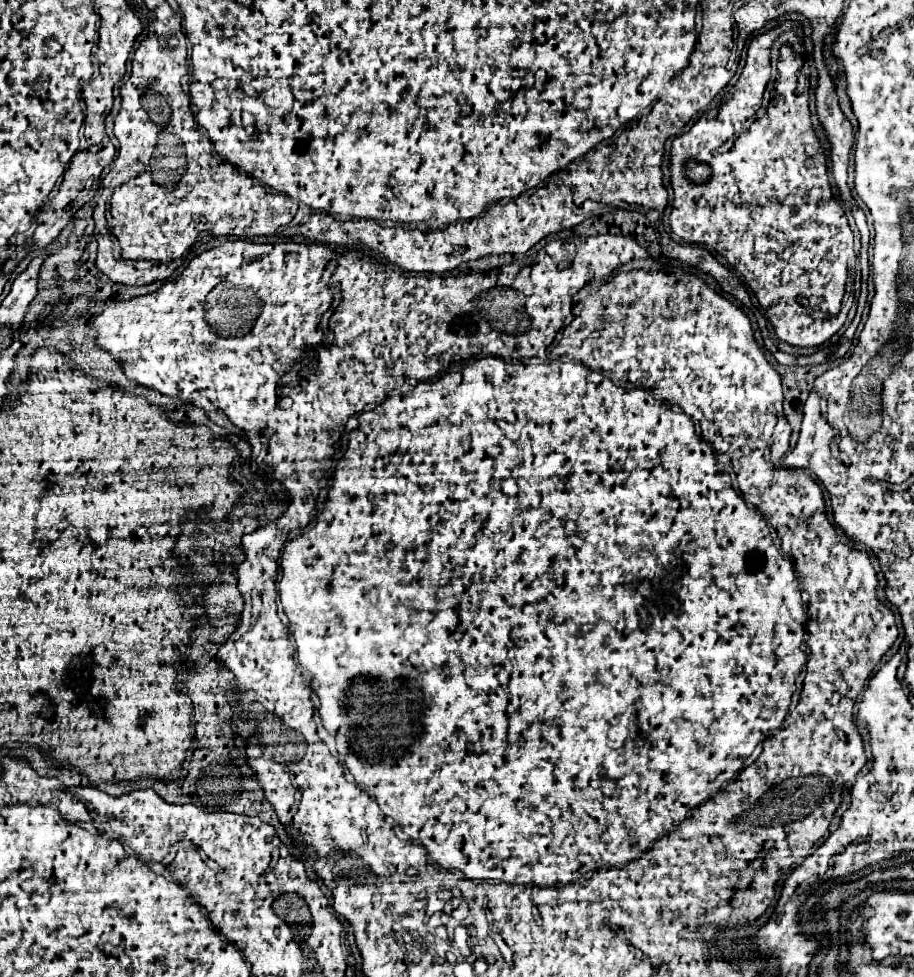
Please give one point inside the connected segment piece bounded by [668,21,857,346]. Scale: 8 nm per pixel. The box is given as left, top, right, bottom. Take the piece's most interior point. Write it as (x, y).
(769, 210)

